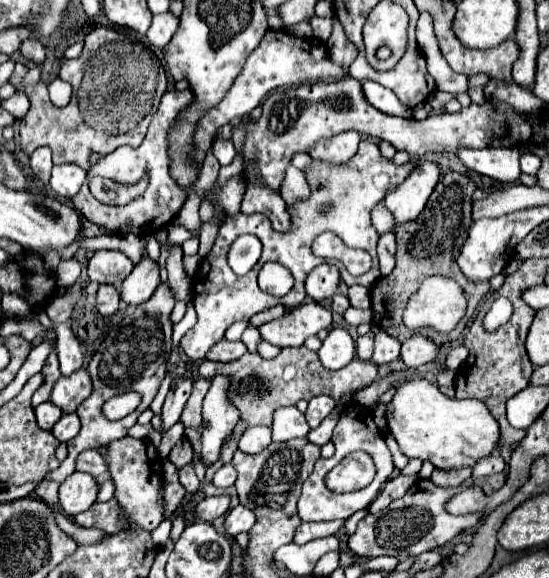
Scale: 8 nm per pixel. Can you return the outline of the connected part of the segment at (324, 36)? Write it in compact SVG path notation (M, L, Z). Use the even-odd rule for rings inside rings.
M314 16L310 20L310 26L314 30L314 36L320 38L322 42L326 42L330 38L330 34L332 34L332 22L330 22L330 18L318 18L318 16Z

